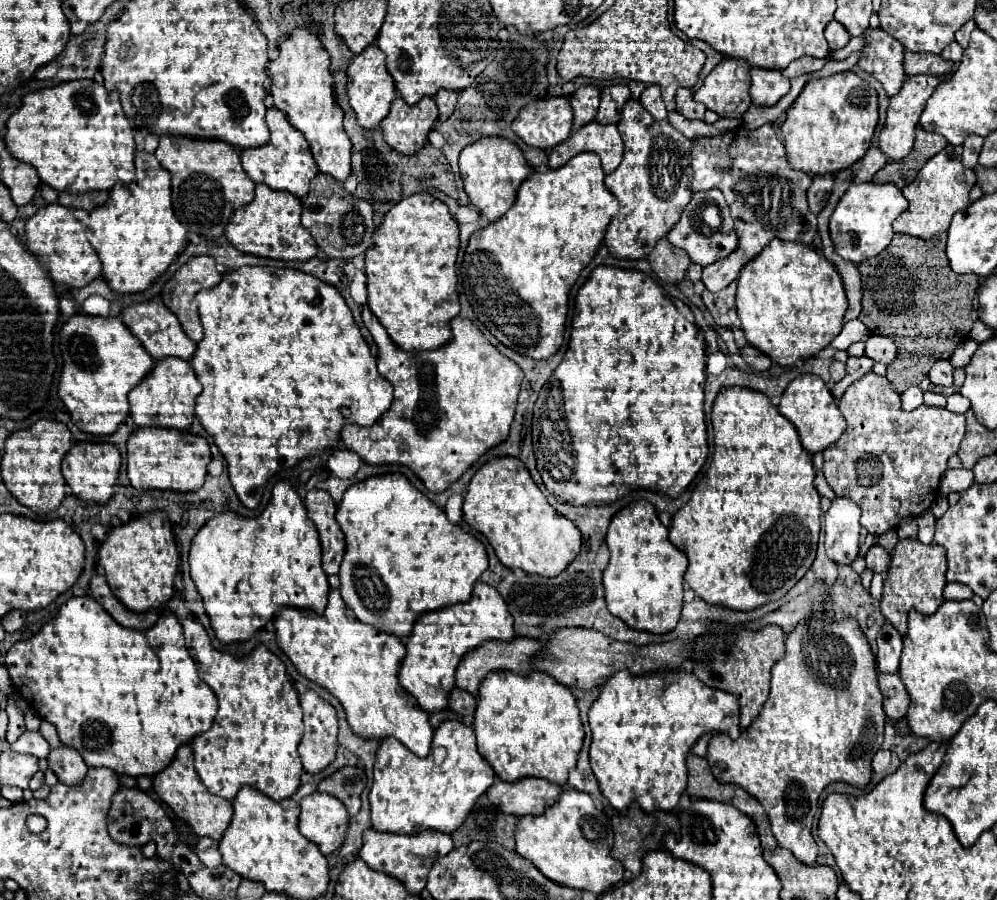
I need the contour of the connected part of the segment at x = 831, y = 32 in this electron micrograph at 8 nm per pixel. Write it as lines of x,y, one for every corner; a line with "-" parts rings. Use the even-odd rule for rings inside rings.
830,21
826,27
826,39
828,39
830,49
840,49
850,41
850,35
838,21

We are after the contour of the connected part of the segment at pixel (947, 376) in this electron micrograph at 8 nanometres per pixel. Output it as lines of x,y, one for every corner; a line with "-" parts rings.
938,359
938,361
932,365
930,373
928,373
928,377
930,377
932,383
944,385
944,387
950,387
950,385
952,385
952,379
954,379
952,375
954,375
954,367
952,367
950,359

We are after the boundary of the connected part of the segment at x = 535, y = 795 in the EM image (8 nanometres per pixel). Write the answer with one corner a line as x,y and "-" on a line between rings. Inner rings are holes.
522,777
514,783
506,783
496,779
492,787
488,787
486,797
494,803
502,813
510,813
516,817
522,815
540,815
548,803
556,799
560,787
538,777

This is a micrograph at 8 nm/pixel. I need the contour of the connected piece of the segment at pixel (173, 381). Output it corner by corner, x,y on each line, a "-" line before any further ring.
178,357
158,359
152,371
128,393
130,415
138,427
170,427
188,431
194,421
194,401
200,391
202,385
188,361

